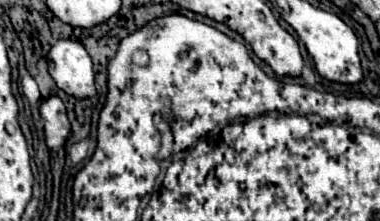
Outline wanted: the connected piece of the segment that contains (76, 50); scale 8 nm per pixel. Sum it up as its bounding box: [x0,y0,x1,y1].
[49,40,95,98]

